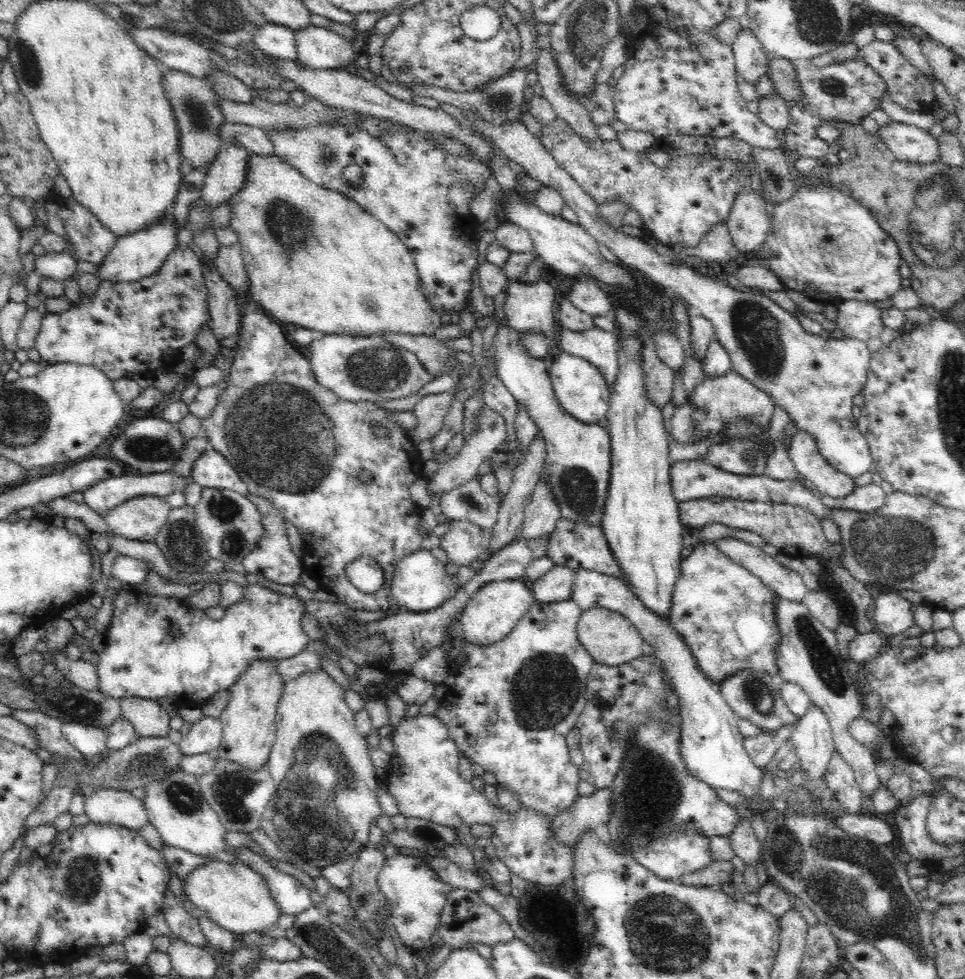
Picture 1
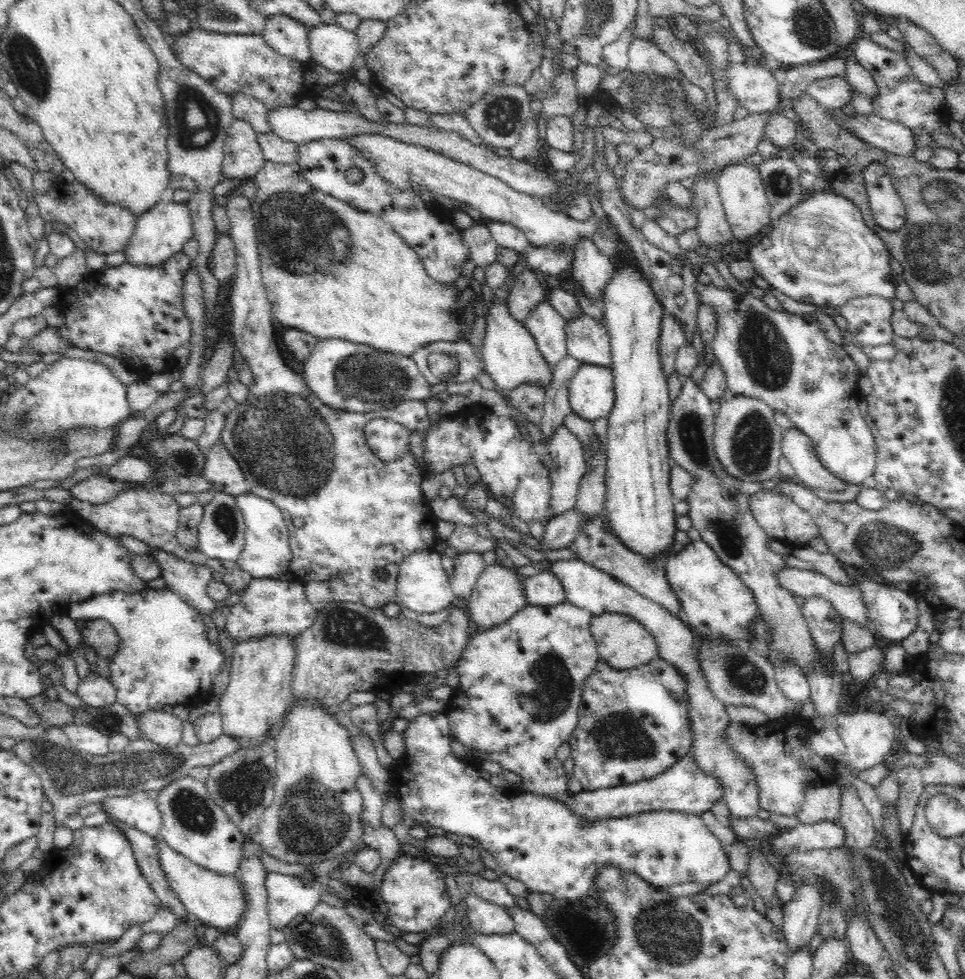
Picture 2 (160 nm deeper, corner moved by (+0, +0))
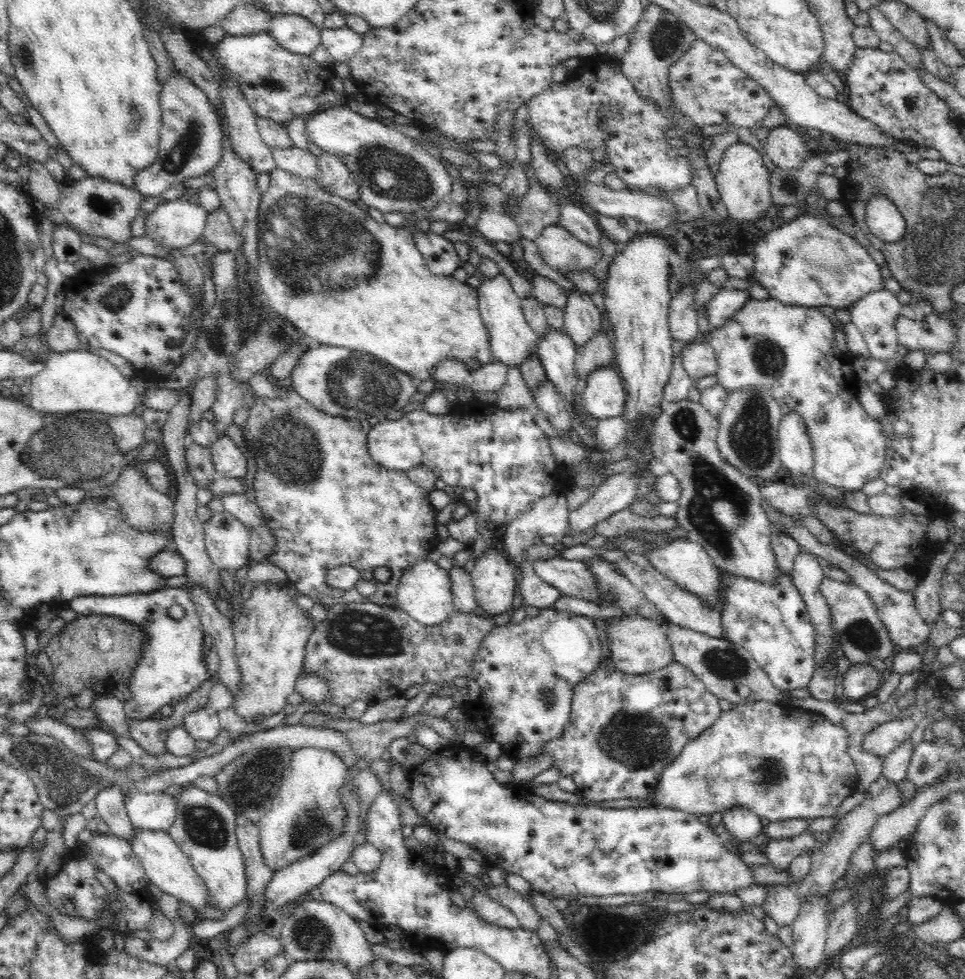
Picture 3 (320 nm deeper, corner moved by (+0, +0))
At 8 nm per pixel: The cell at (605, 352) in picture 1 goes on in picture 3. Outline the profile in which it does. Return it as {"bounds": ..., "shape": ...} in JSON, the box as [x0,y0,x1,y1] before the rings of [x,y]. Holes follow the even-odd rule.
{"bounds":[563,290,606,347],"shape":[[[578,290],[567,292],[563,311],[566,334],[577,347],[586,344],[596,332],[606,326],[590,295]]]}

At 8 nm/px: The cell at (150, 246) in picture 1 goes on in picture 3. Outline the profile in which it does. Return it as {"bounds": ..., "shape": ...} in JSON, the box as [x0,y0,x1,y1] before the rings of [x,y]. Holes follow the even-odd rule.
{"bounds":[145,199,207,248],"shape":[[[184,199],[160,202],[145,220],[145,234],[163,248],[184,248],[196,242],[206,228],[207,210],[198,202]]]}

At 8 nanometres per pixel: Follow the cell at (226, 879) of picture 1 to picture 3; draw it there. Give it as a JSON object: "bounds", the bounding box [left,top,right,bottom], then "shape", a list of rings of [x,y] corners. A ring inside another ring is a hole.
{"bounds":[128,827,208,910],"shape":[[[134,827],[134,838],[130,838],[128,843],[130,843],[134,855],[140,859],[151,884],[156,884],[164,893],[171,894],[182,902],[187,902],[195,910],[208,906],[206,883],[200,879],[185,852],[182,852],[182,849],[167,831],[140,830]]]}

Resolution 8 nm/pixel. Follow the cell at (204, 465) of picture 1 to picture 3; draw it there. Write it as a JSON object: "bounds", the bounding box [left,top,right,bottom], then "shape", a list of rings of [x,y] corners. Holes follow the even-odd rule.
{"bounds":[211,434,246,478],"shape":[[[225,434],[211,446],[212,460],[215,472],[234,478],[246,476],[246,457],[235,445],[234,441]]]}

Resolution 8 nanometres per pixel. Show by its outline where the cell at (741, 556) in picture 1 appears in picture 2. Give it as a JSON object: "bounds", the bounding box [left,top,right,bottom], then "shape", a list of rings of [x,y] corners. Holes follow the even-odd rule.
{"bounds":[778,568,870,628],"shape":[[[784,568],[778,574],[778,583],[788,593],[800,597],[819,597],[830,603],[842,620],[856,623],[860,628],[870,628],[867,607],[861,590],[854,583],[849,586],[836,584],[828,576],[812,570]]]}

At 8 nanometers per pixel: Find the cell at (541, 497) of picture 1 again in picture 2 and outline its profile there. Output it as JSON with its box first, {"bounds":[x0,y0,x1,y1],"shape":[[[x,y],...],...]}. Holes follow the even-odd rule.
{"bounds":[548,424,588,515],"shape":[[[564,424],[554,428],[548,448],[552,457],[552,467],[549,468],[550,506],[551,512],[558,515],[575,508],[579,482],[588,465],[583,457],[581,442]]]}

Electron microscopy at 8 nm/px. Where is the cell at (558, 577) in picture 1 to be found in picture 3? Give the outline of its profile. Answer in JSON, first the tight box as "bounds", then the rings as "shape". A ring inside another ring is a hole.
{"bounds":[517,562,563,609],"shape":[[[522,562],[522,582],[518,584],[517,591],[527,606],[540,609],[552,607],[563,595],[554,586],[543,582],[532,566],[533,562]]]}

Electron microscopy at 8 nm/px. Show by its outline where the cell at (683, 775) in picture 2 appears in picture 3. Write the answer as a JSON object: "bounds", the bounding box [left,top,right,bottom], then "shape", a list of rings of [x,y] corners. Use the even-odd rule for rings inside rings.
{"bounds":[651,700,858,822],"shape":[[[754,700],[732,704],[727,711],[721,711],[714,724],[686,743],[676,760],[662,771],[651,800],[693,815],[710,816],[736,807],[749,808],[770,822],[835,816],[842,802],[855,792],[858,782],[856,764],[848,754],[849,735],[842,724],[834,724],[821,713],[795,707],[791,702]]]}

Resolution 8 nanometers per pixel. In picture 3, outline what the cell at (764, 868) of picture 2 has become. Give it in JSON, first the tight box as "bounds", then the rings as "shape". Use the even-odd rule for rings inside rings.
{"bounds":[761,884,801,927],"shape":[[[775,884],[767,886],[767,898],[761,904],[765,914],[772,918],[779,927],[789,926],[798,916],[801,899],[790,887]]]}

